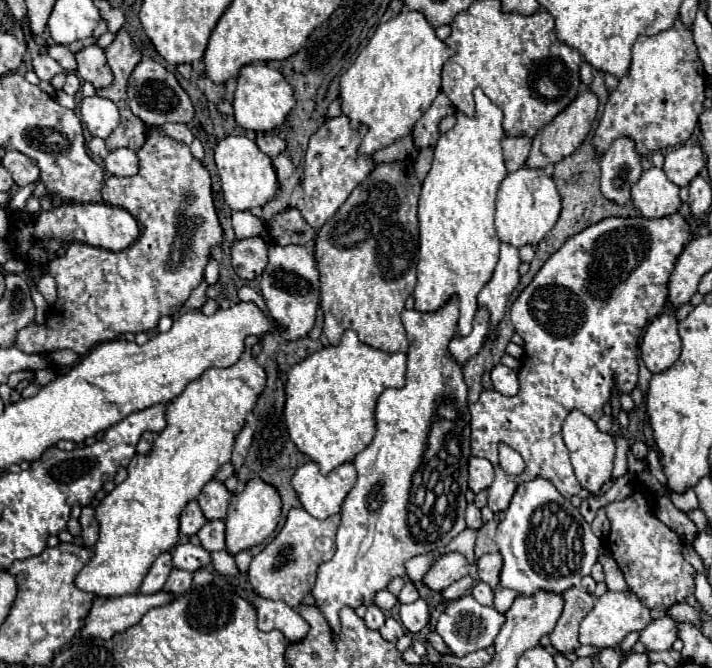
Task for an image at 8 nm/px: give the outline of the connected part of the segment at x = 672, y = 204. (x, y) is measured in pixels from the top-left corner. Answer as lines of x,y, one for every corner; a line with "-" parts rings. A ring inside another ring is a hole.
651,167
633,185
631,203
643,217
667,217
679,211
679,187
665,177
663,169

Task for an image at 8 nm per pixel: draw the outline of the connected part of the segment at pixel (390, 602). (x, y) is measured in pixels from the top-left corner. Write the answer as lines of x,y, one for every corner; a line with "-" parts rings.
381,591
375,595
375,605
383,611
391,611
395,607
395,603
397,603
397,597
391,595
389,591

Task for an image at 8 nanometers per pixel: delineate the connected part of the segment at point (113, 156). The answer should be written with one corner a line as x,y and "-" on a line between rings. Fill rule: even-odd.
133,149
111,151
105,159
105,169
115,177
133,177
139,171
139,159

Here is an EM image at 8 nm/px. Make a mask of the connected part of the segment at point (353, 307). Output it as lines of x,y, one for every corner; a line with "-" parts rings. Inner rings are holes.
397,161
391,165
377,165
371,175
359,183
339,211
321,227
315,241
317,269
321,271
321,309
325,313
323,333
329,345
341,341
343,331
353,329
365,345
385,353
407,353
409,343
401,323
401,311
407,297
415,289
415,267
419,253
419,221
417,201
421,183
413,175
413,161

